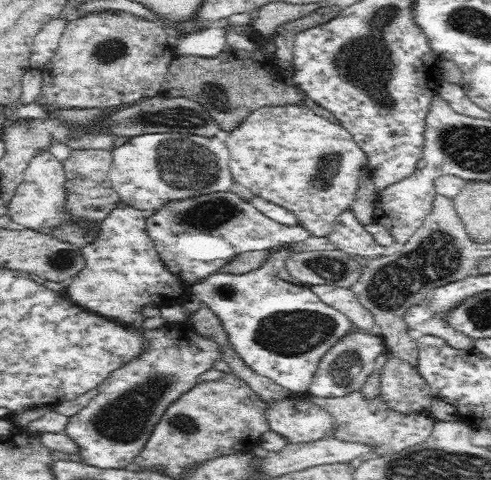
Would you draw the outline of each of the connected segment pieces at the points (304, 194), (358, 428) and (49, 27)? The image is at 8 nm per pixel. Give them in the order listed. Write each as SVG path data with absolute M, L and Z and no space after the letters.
M304 102L262 106L250 112L240 126L224 135L230 149L227 164L232 179L255 197L274 203L297 216L299 224L316 237L329 237L336 219L357 200L361 178L366 176L366 153L354 135L338 122L318 116Z
M353 392L342 398L319 399L313 395L309 395L309 398L334 416L335 426L330 436L350 442L376 445L378 455L400 452L422 444L431 435L435 420L431 417L430 412L416 412L416 414L394 412L385 405L379 395L372 400L362 398L359 392Z
M58 18L47 22L39 30L33 39L28 68L42 69L42 66L54 56L65 24L65 20Z

